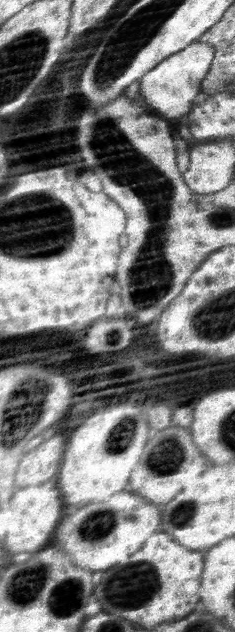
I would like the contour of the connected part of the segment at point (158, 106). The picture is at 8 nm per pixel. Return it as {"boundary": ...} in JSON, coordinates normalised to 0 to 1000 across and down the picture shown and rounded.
{"boundary":[[[826,65],[787,81],[757,82],[681,100],[600,127],[596,150],[621,166],[698,187],[774,187],[817,177],[860,136],[911,104],[923,90],[919,71],[894,65]]]}

